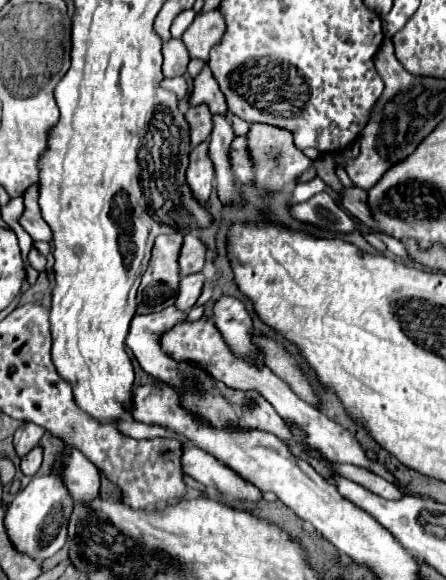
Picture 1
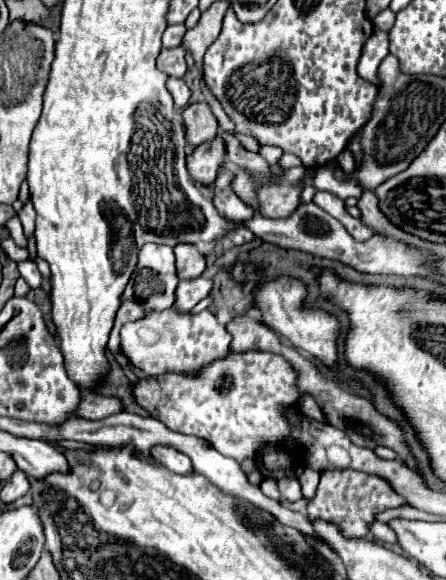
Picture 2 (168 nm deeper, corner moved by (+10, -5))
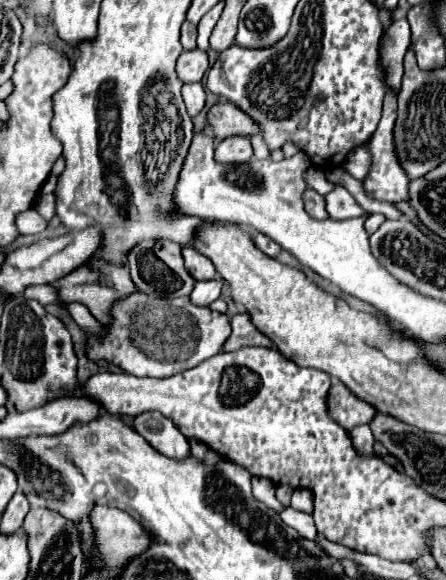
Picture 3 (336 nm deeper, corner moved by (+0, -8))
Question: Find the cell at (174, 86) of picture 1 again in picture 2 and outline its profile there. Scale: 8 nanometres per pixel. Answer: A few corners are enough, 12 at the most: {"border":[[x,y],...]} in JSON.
{"border":[[169,77],[167,89],[175,107],[187,107],[191,91],[183,79]]}

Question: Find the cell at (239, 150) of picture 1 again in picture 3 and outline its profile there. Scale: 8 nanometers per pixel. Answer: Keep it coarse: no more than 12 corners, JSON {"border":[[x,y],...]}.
{"border":[[313,188],[303,192],[303,204],[311,218],[325,220],[325,200]]}

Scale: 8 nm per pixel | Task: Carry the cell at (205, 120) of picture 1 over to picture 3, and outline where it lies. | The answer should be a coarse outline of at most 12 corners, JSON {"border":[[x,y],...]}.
{"border":[[215,104],[207,124],[215,140],[259,134],[235,104]]}

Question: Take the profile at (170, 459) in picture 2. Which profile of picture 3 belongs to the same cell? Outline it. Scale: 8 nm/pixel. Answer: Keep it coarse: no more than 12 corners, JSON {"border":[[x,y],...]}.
{"border":[[159,412],[135,416],[135,430],[173,460],[193,458],[189,440]]}

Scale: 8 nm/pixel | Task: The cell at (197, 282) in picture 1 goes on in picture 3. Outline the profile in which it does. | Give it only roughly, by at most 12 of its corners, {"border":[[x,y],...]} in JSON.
{"border":[[221,280],[197,282],[191,292],[195,306],[209,306],[221,296]]}

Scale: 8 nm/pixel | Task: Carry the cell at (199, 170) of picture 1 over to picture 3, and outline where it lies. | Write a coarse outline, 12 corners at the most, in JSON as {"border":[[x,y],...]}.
{"border":[[247,136],[215,146],[215,162],[241,164],[253,156]]}

